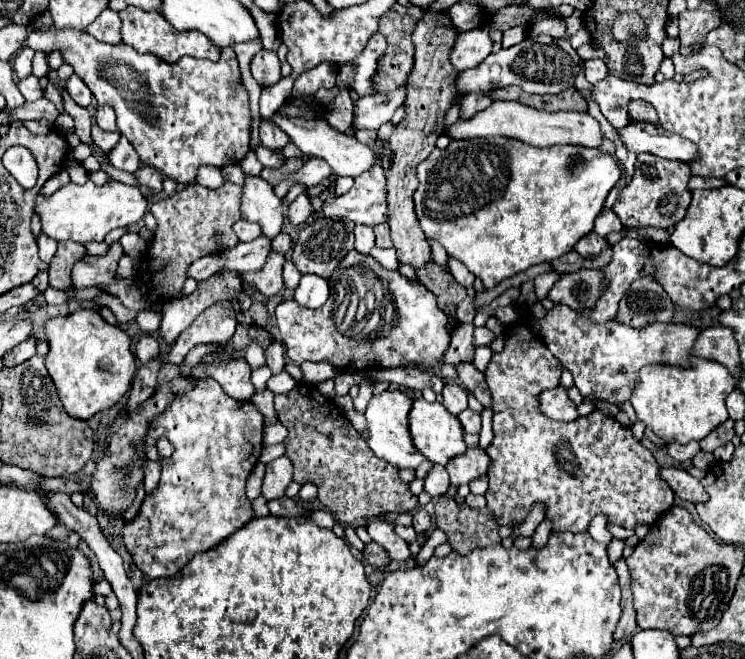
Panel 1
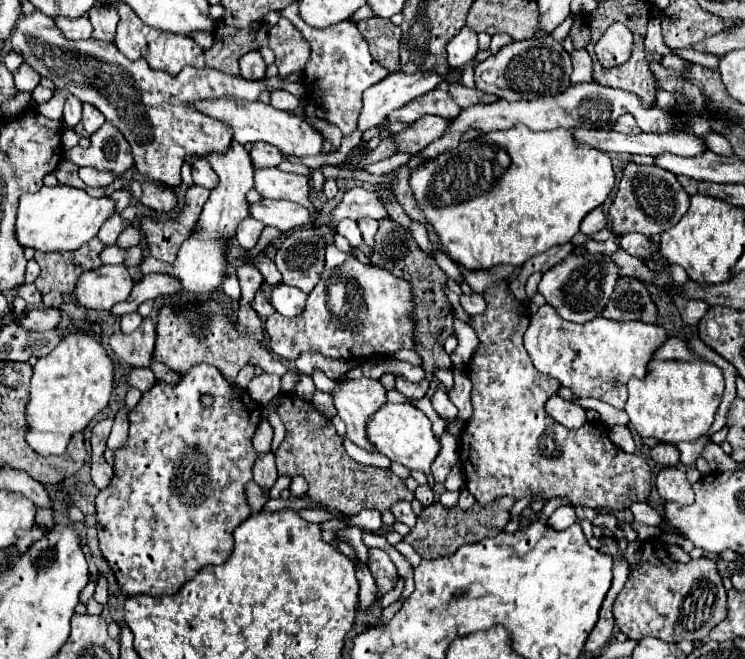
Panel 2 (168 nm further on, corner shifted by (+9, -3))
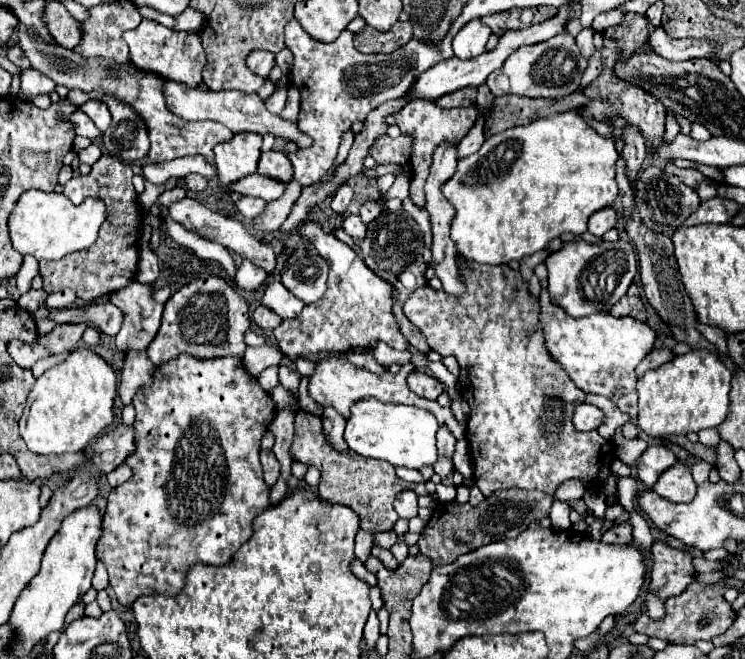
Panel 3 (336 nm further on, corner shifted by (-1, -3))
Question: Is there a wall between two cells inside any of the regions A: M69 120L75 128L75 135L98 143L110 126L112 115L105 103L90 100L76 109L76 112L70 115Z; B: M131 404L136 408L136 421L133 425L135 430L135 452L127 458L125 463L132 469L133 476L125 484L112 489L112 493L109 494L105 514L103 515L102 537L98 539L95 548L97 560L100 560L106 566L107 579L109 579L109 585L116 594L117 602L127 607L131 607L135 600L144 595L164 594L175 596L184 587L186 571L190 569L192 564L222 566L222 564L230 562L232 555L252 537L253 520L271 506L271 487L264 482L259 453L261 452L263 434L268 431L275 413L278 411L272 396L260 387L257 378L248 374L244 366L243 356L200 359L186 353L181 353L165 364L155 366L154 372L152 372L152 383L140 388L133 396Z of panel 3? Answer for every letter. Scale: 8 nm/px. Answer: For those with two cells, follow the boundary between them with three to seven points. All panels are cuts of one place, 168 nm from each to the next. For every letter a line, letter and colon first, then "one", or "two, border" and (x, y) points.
A: two, border (78, 109), (90, 120), (103, 132)
B: one

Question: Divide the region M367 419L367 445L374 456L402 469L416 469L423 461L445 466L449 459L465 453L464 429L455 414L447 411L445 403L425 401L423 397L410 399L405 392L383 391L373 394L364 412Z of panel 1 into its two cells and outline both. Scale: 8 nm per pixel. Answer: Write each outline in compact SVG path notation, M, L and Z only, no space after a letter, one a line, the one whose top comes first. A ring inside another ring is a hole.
M383 391L383 393L373 394L367 404L364 416L367 419L367 445L373 451L374 456L381 460L402 469L416 469L423 463L425 457L417 452L412 442L412 436L409 433L409 411L411 411L412 399L405 395L405 392Z
M417 397L412 400L408 423L414 447L431 464L445 466L449 459L461 456L468 447L464 441L464 429L460 420L455 414L447 411L445 403L437 403L437 401L430 403L425 401L423 397Z

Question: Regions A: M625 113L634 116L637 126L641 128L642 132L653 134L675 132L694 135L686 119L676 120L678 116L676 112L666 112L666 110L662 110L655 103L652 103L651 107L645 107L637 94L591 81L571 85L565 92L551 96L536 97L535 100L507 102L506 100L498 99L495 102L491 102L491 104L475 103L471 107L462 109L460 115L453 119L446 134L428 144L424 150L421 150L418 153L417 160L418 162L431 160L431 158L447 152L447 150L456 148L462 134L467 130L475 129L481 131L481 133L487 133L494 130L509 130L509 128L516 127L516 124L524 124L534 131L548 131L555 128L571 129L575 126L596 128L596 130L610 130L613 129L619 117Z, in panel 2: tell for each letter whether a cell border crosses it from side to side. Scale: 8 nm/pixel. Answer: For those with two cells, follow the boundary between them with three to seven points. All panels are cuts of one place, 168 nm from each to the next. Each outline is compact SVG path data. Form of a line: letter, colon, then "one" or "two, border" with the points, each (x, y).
A: one

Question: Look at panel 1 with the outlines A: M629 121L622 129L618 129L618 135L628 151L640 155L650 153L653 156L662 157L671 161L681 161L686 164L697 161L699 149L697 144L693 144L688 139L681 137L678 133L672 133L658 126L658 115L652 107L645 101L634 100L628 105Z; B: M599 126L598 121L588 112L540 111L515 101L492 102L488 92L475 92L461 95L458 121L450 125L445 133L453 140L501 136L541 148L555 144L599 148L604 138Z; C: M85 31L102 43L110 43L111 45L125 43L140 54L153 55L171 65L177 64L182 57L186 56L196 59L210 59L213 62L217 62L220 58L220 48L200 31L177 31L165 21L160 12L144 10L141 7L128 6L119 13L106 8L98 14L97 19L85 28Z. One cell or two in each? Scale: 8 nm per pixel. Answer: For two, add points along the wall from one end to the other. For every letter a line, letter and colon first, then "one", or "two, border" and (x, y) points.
A: two, border (629, 121), (648, 122), (657, 126)
B: two, border (491, 101), (483, 110), (480, 110), (472, 117), (458, 120)
C: two, border (119, 13), (120, 28), (122, 42)

